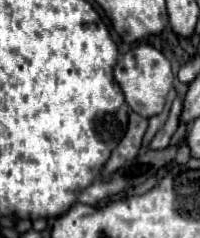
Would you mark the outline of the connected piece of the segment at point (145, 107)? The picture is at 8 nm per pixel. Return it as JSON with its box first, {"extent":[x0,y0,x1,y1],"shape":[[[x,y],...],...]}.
{"extent":[113,44,173,118],"shape":[[[139,44],[131,48],[119,58],[119,62],[113,68],[113,74],[133,112],[141,114],[143,118],[151,118],[163,110],[167,92],[173,86],[173,74],[169,60],[157,48],[153,48],[151,44]]]}

